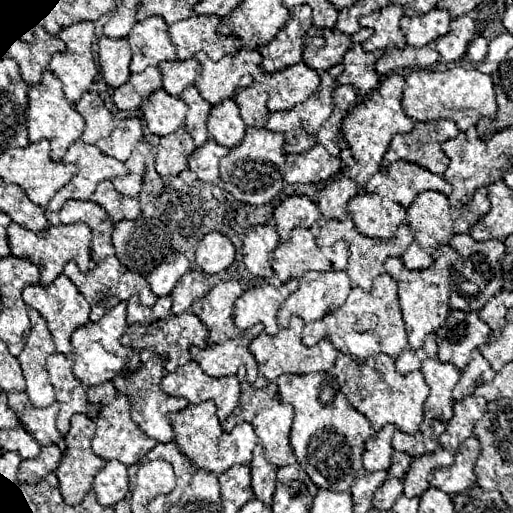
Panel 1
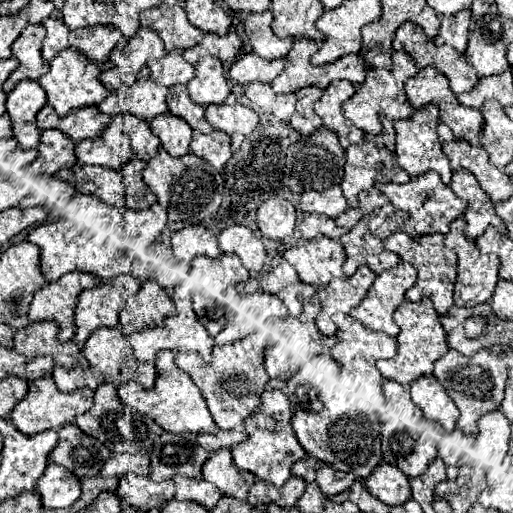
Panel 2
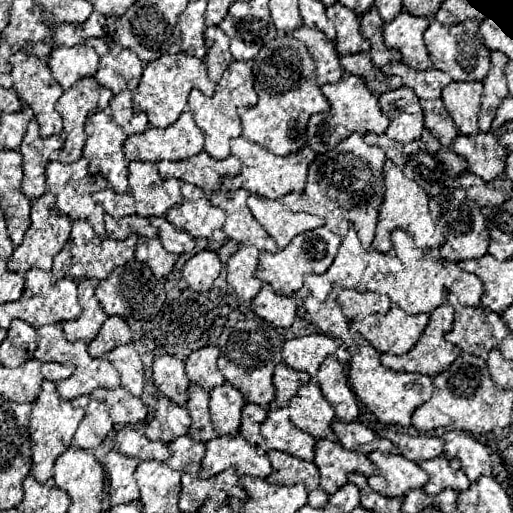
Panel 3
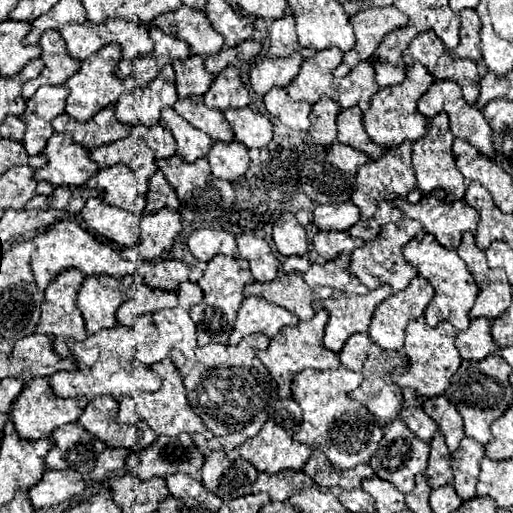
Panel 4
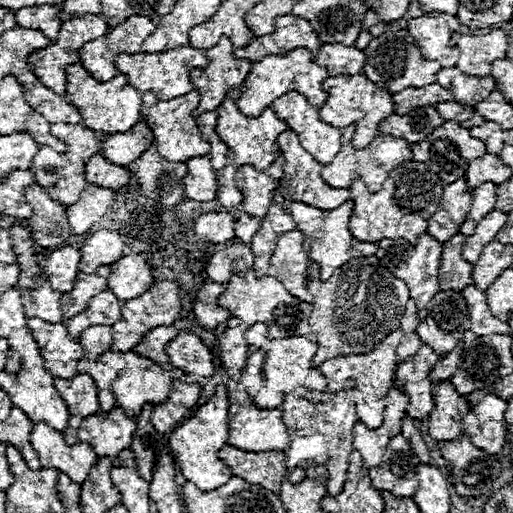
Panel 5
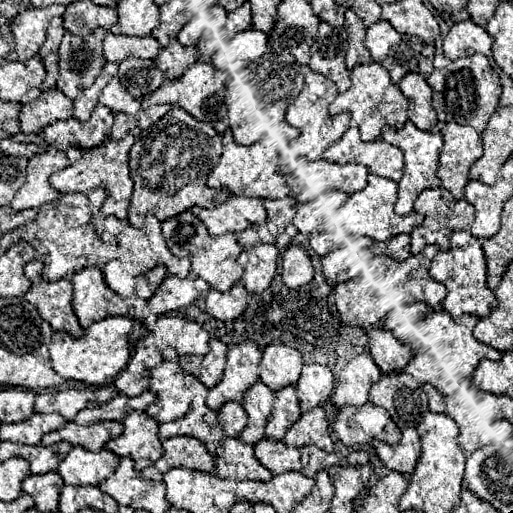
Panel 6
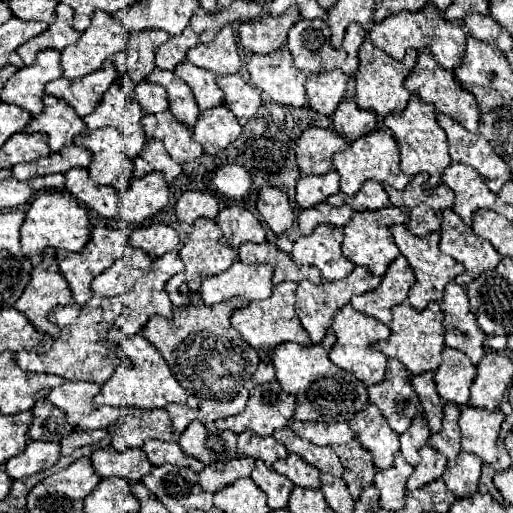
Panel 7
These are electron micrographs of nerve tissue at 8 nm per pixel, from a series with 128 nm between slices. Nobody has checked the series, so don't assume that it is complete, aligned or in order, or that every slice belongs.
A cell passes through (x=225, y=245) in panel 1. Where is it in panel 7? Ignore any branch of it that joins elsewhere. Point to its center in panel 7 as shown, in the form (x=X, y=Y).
(x=273, y=205)

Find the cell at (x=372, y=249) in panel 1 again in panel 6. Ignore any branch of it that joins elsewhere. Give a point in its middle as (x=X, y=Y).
(x=143, y=248)

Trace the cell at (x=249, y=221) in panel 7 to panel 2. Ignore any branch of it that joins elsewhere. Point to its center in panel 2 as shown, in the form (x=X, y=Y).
(x=240, y=240)

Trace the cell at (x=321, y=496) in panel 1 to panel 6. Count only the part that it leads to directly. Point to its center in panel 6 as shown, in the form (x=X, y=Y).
(x=264, y=0)

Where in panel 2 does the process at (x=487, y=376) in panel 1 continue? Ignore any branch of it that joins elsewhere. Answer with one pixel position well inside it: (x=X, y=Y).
(x=199, y=491)

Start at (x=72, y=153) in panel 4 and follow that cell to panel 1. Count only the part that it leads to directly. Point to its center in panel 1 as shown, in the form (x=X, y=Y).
(x=323, y=49)

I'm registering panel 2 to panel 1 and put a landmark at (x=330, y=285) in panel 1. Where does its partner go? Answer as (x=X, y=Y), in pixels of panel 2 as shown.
(x=231, y=332)

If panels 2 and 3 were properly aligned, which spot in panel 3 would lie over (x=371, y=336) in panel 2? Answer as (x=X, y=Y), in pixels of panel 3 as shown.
(x=201, y=118)

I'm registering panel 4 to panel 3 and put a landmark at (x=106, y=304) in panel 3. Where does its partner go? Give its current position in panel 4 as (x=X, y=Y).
(x=347, y=151)

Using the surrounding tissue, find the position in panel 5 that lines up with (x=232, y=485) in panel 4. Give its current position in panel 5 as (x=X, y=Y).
(x=458, y=315)

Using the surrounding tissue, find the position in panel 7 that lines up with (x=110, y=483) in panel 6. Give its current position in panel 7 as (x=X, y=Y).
(x=13, y=104)

